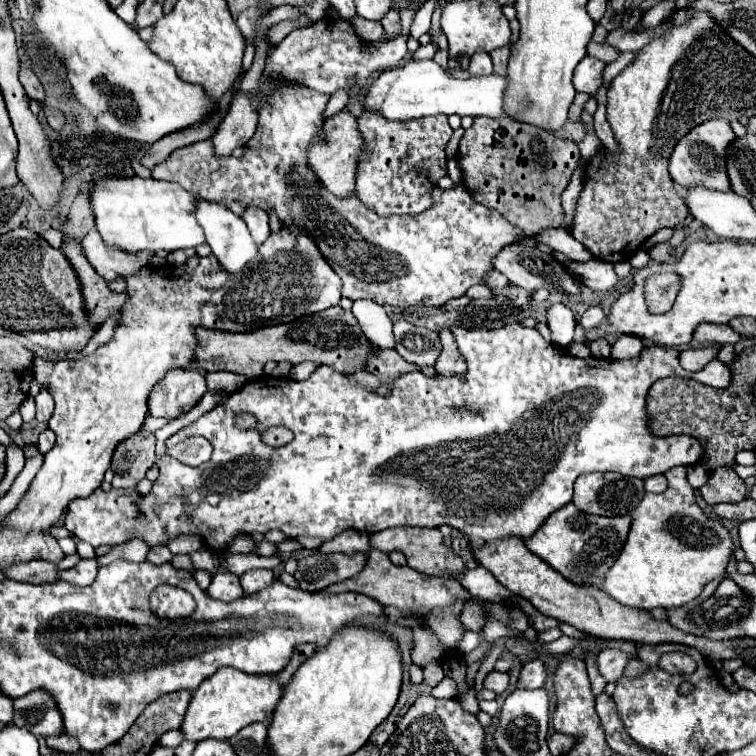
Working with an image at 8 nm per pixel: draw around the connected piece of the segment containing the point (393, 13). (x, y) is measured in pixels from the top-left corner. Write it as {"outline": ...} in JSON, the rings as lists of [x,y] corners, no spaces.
{"outline":[[[389,10],[379,22],[381,22],[381,26],[385,28],[387,38],[399,34],[399,12],[397,12],[397,10]]]}

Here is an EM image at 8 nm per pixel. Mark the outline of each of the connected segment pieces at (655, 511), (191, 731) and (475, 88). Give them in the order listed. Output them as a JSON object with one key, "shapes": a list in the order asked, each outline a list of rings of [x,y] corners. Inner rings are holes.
{"shapes":[[[[675,468],[667,474],[669,488],[663,494],[651,494],[647,492],[639,506],[631,510],[631,530],[629,538],[615,560],[615,564],[609,568],[603,580],[603,592],[607,592],[613,600],[617,600],[623,606],[629,608],[641,608],[641,610],[653,610],[653,608],[679,608],[691,602],[695,596],[699,596],[699,590],[725,574],[729,556],[731,556],[731,538],[727,528],[721,524],[721,520],[709,520],[701,508],[695,502],[695,492],[687,484],[687,470]]],[[[235,668],[217,670],[195,692],[181,722],[183,740],[201,742],[207,738],[229,740],[241,728],[253,722],[267,722],[281,698],[281,686],[275,676],[249,676]]],[[[411,60],[403,68],[385,70],[369,88],[365,106],[367,110],[377,110],[391,120],[409,120],[433,114],[457,114],[457,116],[485,116],[491,120],[507,118],[505,112],[505,90],[507,76],[489,74],[479,78],[457,78],[447,68],[429,60]]]]}

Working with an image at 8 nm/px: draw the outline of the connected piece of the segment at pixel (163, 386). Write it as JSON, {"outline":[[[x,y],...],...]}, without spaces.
{"outline":[[[173,368],[151,390],[147,398],[147,416],[177,418],[181,412],[189,412],[205,392],[205,378],[199,370]]]}

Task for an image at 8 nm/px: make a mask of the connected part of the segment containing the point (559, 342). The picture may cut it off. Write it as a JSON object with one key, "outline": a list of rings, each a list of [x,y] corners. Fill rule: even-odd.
{"outline":[[[553,304],[547,310],[547,324],[551,328],[551,340],[559,348],[567,348],[573,342],[575,318],[565,304]]]}

